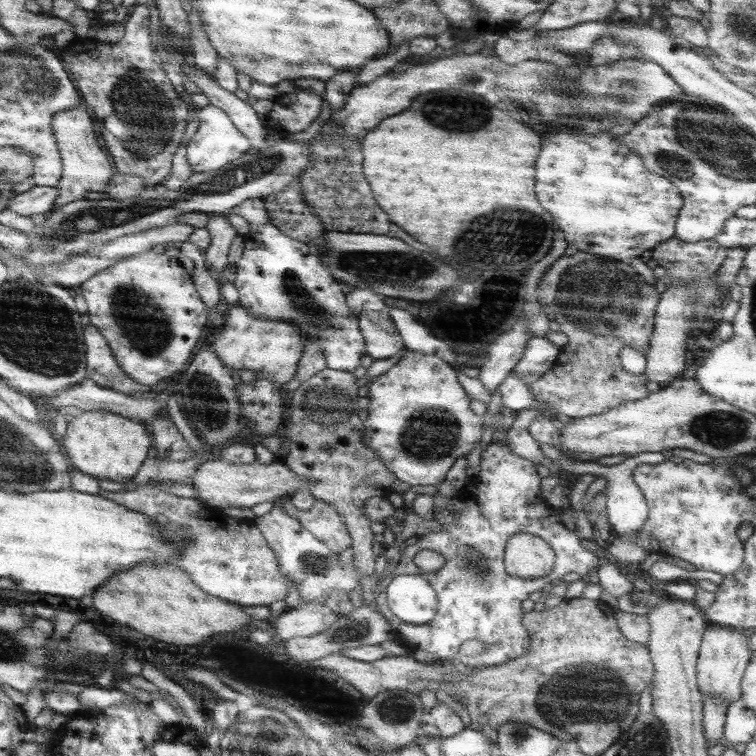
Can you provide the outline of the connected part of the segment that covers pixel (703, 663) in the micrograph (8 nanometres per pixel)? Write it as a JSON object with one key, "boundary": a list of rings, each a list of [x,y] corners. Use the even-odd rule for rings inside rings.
{"boundary":[[[708,625],[703,632],[696,658],[696,687],[702,698],[713,697],[729,704],[740,698],[741,676],[749,662],[751,649],[747,648],[746,632]]]}

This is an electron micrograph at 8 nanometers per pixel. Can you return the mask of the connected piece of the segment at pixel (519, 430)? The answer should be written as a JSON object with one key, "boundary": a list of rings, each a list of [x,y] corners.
{"boundary":[[[515,412],[513,424],[508,428],[505,435],[505,444],[509,448],[509,452],[517,454],[521,458],[530,460],[532,463],[546,460],[543,453],[539,449],[538,443],[529,436],[527,425],[535,418],[553,419],[553,415],[543,412]]]}

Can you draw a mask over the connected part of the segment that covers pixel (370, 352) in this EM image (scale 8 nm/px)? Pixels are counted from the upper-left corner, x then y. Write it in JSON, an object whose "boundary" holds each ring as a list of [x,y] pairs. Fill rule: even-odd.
{"boundary":[[[387,308],[359,311],[357,324],[363,336],[364,354],[373,361],[392,357],[404,349]]]}

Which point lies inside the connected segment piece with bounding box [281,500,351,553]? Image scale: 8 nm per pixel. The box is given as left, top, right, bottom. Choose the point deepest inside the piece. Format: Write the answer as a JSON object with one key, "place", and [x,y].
{"place":[320,520]}

